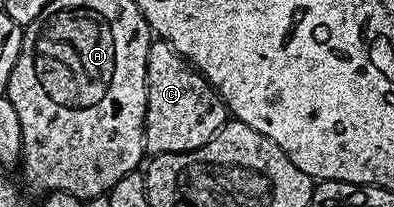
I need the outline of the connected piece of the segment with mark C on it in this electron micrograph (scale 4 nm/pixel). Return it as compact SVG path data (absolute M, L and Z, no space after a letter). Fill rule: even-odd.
M155 39L151 43L146 63L146 78L147 110L143 138L145 151L151 157L196 150L207 144L228 123L228 109L225 102L218 97L217 90L204 79L201 72L189 60L185 60L166 40Z

